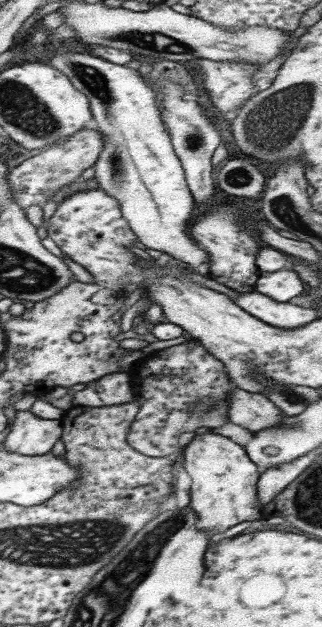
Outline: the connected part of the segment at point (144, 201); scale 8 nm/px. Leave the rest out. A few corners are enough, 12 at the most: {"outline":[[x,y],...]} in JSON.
{"outline":[[46,63],[86,96],[92,165],[136,241],[208,276],[195,203],[137,70]]}

